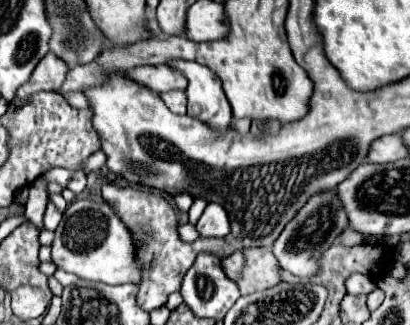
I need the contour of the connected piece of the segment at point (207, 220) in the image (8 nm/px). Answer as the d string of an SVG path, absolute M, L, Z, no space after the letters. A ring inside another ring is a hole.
M208 204L204 214L196 224L200 236L204 238L224 238L230 234L230 222L222 204Z

